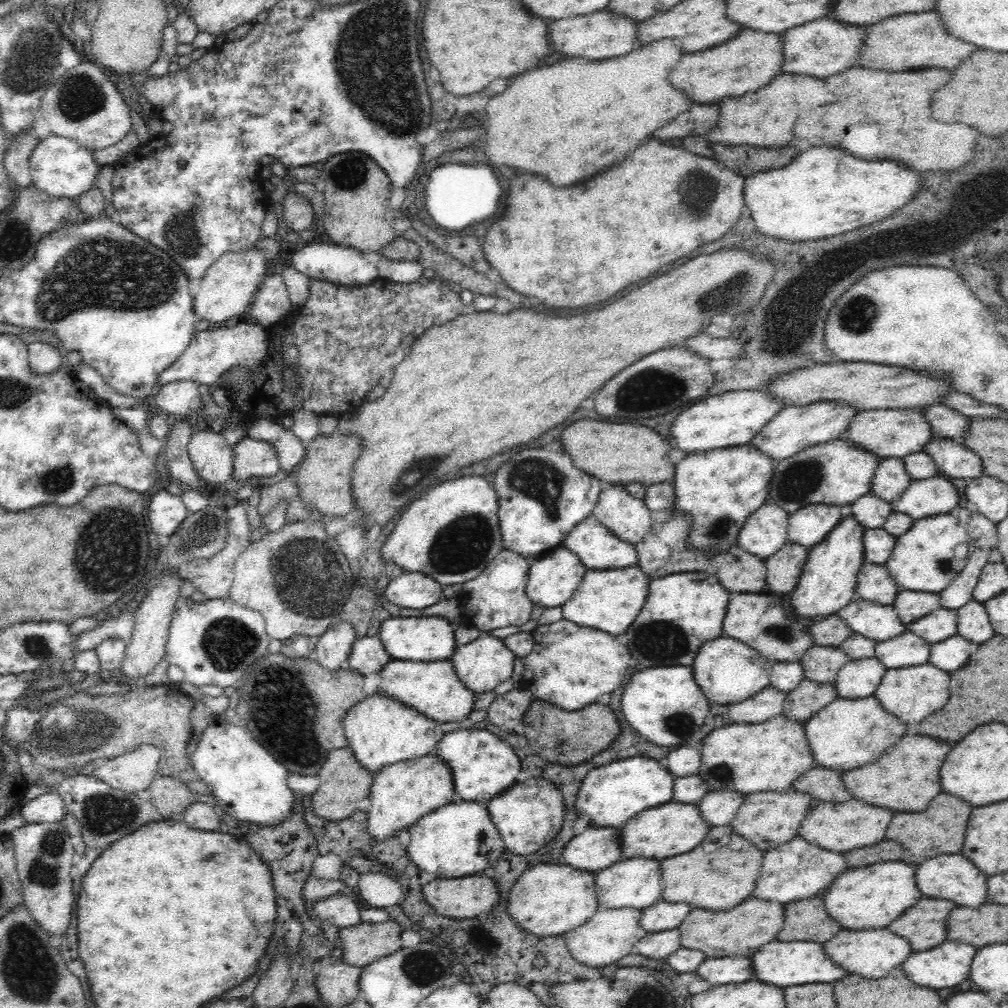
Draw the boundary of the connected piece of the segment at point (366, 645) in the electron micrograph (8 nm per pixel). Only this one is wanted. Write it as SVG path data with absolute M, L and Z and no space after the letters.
M380 635L356 639L347 658L350 668L362 676L371 672L379 673L392 659L380 641Z

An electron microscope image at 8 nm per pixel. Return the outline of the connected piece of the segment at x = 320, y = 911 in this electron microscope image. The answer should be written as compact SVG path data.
M332 894L328 898L318 900L313 909L322 921L329 922L339 929L357 926L358 922L363 922L356 897Z

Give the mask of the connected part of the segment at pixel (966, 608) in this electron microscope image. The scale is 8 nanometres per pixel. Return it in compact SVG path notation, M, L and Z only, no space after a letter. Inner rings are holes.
M972 599L956 610L956 616L957 634L973 643L980 645L995 635L983 603Z

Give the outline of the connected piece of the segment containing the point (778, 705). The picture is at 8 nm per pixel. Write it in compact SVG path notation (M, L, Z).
M772 686L736 704L728 705L732 723L762 724L781 714L787 693Z

